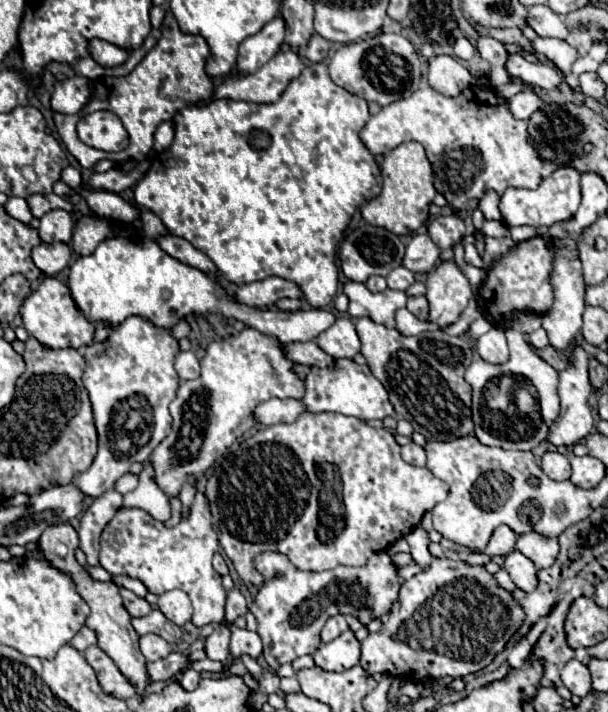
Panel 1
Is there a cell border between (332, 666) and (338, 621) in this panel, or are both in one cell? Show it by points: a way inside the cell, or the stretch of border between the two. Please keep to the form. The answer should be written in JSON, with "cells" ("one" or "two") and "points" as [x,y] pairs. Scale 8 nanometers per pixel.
{"cells":"two","points":[[320,643],[332,642],[333,640],[336,640],[343,632],[345,632],[345,630],[349,629]]}

